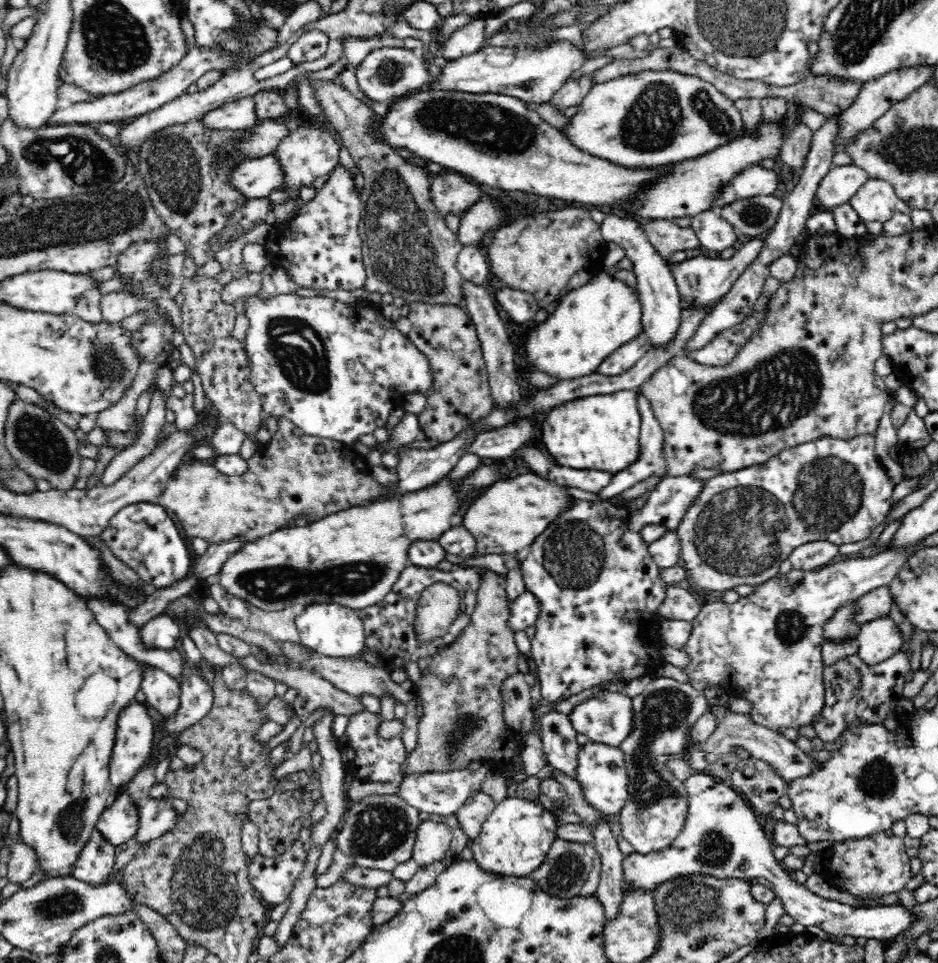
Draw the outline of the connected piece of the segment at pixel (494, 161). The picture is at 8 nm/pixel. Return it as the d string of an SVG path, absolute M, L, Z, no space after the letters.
M422 90L418 94L390 103L386 115L377 115L371 136L377 136L383 144L394 150L406 149L414 152L416 158L423 163L437 163L444 172L462 175L494 189L522 190L550 198L587 202L600 209L616 202L626 202L634 196L636 190L644 188L661 174L658 169L627 170L585 153L573 146L558 129L542 121L542 117L530 110L526 103L502 94Z

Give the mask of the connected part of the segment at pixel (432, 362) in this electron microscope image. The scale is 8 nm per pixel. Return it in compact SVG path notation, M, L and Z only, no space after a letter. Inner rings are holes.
M420 301L410 303L410 311L407 317L412 323L407 335L419 352L428 357L429 367L432 370L432 375L434 375L435 391L427 396L425 409L417 414L421 422L421 429L425 437L430 440L438 442L452 440L460 430L464 430L466 426L470 426L476 420L484 418L492 410L492 406L496 405L491 396L489 375L475 324L462 307L426 304Z

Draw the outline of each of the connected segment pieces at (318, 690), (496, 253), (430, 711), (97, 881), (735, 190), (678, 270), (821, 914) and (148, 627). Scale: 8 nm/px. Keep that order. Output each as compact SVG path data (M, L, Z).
M252 656L240 659L240 663L242 663L247 671L257 670L273 680L280 680L280 682L289 684L289 686L299 688L300 698L296 698L292 704L294 709L296 709L296 713L300 715L302 722L317 709L334 709L336 715L346 715L348 717L356 716L356 714L360 714L360 712L366 712L360 698L336 688L329 680L326 680L318 673L308 673L308 671L302 671L302 669L286 669L286 667L278 669L278 667L270 667L268 664L257 664L257 661Z
M566 207L554 211L538 212L518 219L512 219L499 226L488 246L488 262L494 278L510 288L529 292L540 308L550 309L561 297L560 290L578 270L588 270L594 276L605 270L607 242L602 237L600 225L590 217L590 211L584 208Z
M484 569L479 575L479 588L475 610L469 617L469 624L459 634L458 639L448 648L440 650L430 662L428 670L424 672L416 693L423 702L424 714L418 724L417 745L408 752L402 773L392 782L370 782L368 780L352 779L349 786L351 800L360 802L370 795L396 795L400 783L408 775L419 775L431 772L450 772L466 768L471 762L486 763L490 770L500 771L506 780L515 780L515 776L524 773L522 761L522 739L516 732L510 730L504 718L503 702L500 697L500 684L514 674L519 673L519 651L515 644L515 634L509 630L509 607L507 606L506 578L495 571Z
M94 829L88 844L79 852L80 856L73 866L72 876L92 887L110 882L115 878L115 852L115 846Z
M752 166L738 174L732 182L719 194L712 208L719 210L720 206L730 204L738 198L752 198L754 196L770 196L774 194L780 181L777 169L767 170L763 166Z
M757 237L742 239L739 249L727 260L698 255L679 262L670 262L667 260L668 257L664 257L664 261L676 279L676 286L681 297L690 302L689 308L702 308L702 306L712 304L716 298L721 298L731 289L740 274L746 270L746 266L760 254L765 241L766 238Z
M694 773L684 781L689 798L689 807L686 815L686 822L682 832L671 842L669 847L657 853L640 854L630 853L625 856L623 863L624 878L633 886L641 888L646 892L652 890L662 882L670 880L674 876L684 876L684 874L707 874L716 878L758 878L763 876L772 887L772 893L783 902L786 914L790 914L795 922L800 922L805 927L820 932L823 936L865 936L867 939L876 938L882 941L900 934L902 930L910 926L912 913L904 909L900 902L887 906L875 907L853 907L819 896L810 891L804 884L798 884L791 879L789 871L782 867L781 862L776 860L773 851L774 844L766 839L766 832L763 829L763 822L754 814L754 811L747 804L746 800L734 789L725 786L720 780L714 779L705 773Z
M163 613L147 621L140 629L144 645L154 649L172 649L180 644L179 621Z

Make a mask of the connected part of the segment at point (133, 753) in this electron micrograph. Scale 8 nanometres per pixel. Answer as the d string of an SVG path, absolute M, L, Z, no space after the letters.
M132 703L120 714L117 724L117 733L113 753L109 766L109 779L114 788L127 785L141 771L144 762L150 758L150 750L154 746L154 722L147 712L146 705Z

